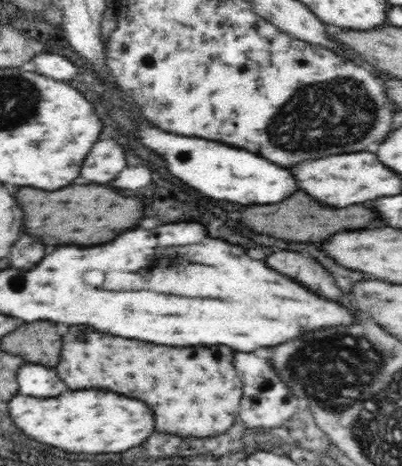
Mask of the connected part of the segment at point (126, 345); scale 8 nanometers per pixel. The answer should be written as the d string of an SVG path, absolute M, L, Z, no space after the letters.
M71 326L67 334L63 334L63 354L57 364L59 378L71 388L107 388L129 398L139 398L149 404L155 416L155 428L161 432L177 434L177 436L217 436L229 430L237 418L242 405L243 383L233 366L235 352L227 346L155 346L151 342L141 340L125 340L111 338L109 334L99 334L89 326Z

